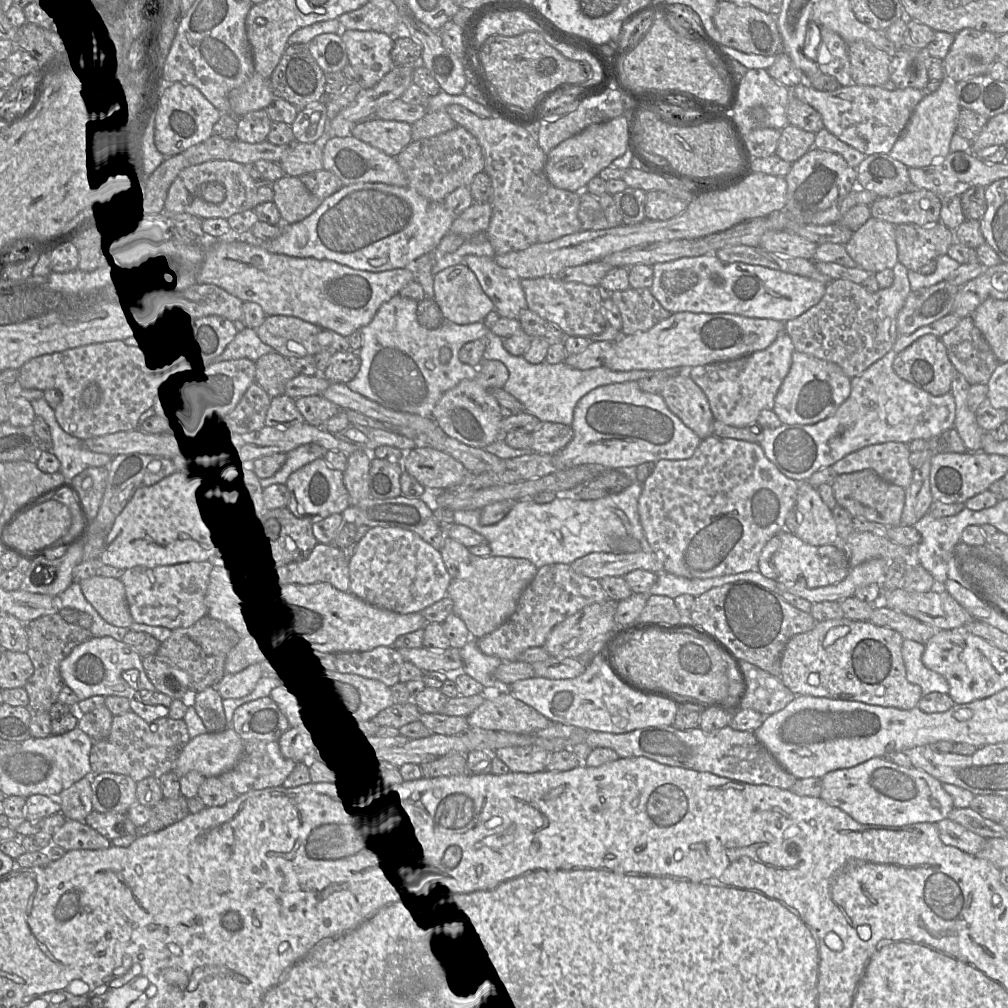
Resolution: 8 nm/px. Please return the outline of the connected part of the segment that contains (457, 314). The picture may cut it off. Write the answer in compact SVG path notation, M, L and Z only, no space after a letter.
M463 263L447 267L433 278L434 300L445 320L465 325L481 322L494 310L475 274Z

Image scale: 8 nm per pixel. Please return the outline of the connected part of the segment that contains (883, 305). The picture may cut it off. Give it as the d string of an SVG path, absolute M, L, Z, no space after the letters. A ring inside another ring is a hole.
M897 262L892 270L893 284L874 293L849 280L832 280L815 306L785 322L795 350L839 365L851 379L881 359L899 337L897 315L911 291L908 269Z

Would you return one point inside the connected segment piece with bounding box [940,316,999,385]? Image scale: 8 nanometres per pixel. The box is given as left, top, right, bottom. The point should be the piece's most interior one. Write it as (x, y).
(967, 349)

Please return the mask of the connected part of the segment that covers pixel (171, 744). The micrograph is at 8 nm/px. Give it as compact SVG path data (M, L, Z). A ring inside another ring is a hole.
M133 711L114 716L109 736L93 742L90 752L91 775L105 772L123 774L135 782L146 777L159 779L163 774L173 770L177 758L190 740L183 719L175 720L167 716L147 722Z

